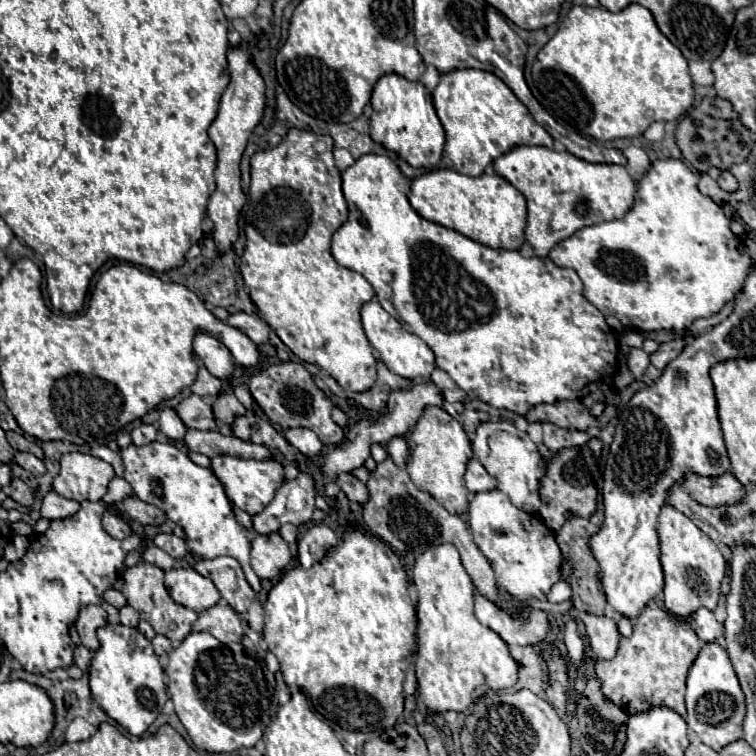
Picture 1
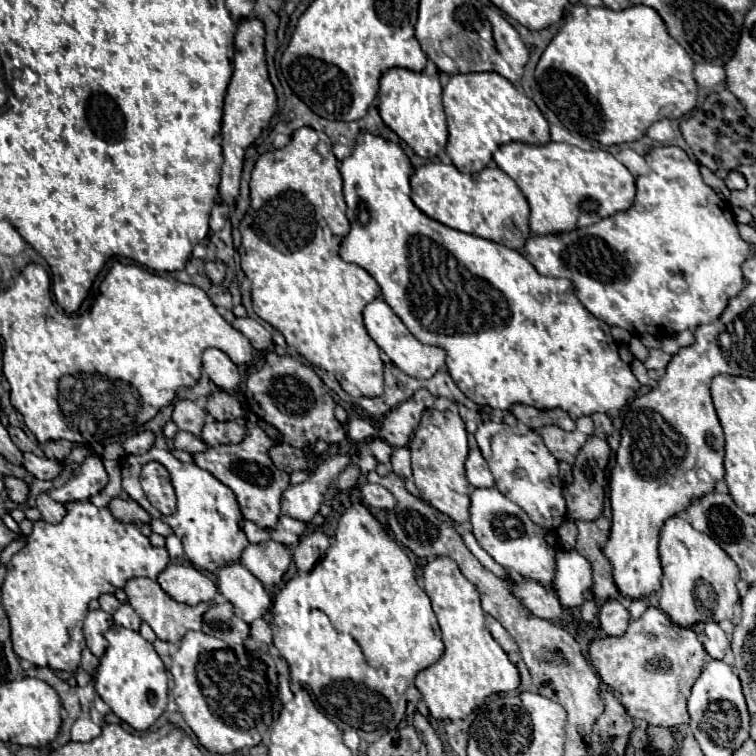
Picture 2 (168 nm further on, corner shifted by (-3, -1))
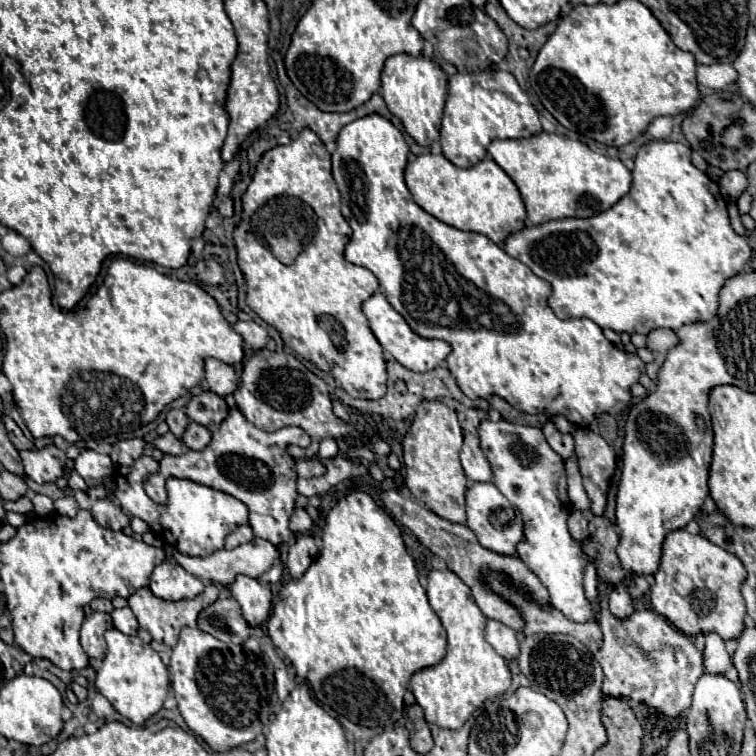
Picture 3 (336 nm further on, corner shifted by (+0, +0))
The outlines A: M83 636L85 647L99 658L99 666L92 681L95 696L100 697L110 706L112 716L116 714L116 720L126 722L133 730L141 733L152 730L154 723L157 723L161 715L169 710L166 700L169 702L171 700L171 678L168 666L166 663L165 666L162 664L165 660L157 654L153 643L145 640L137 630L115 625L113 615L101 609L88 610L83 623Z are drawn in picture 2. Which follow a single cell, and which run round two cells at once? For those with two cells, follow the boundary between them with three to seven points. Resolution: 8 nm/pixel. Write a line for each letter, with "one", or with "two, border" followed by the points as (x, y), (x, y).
A: two, border (114, 625), (103, 634), (103, 638), (107, 643), (104, 652), (99, 658)

